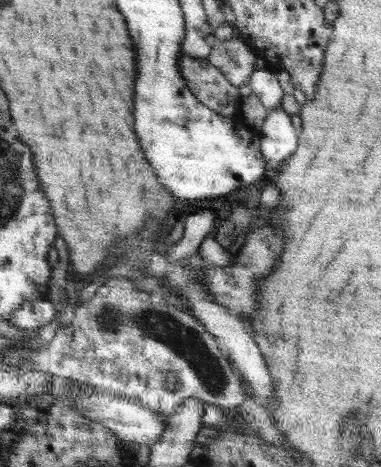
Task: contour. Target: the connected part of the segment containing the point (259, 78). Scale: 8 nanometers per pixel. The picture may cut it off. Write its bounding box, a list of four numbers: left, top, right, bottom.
[248,67,285,111]

